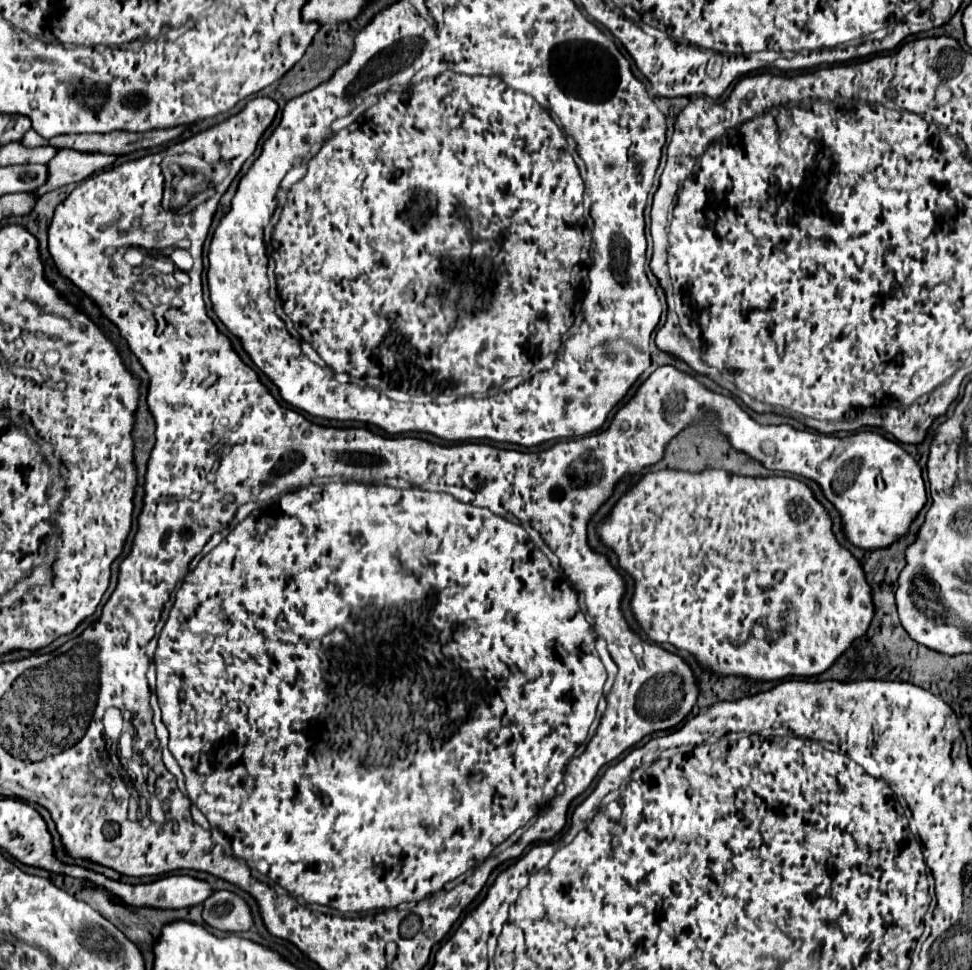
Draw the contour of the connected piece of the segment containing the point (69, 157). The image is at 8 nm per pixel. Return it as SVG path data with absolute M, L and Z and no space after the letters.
M59 150L57 156L49 162L49 184L37 190L37 196L57 190L67 184L77 184L91 174L103 170L105 166L115 164L119 156L115 154L101 154L101 152L77 152L77 150Z

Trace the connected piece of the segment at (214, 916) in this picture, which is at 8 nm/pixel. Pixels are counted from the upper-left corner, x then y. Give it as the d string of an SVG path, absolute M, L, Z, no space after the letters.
M217 890L203 902L203 920L225 932L245 932L253 926L249 904L229 890Z

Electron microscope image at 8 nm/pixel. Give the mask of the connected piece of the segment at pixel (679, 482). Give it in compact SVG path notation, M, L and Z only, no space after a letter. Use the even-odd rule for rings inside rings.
M665 468L659 472L648 472L632 488L629 488L613 506L609 516L597 524L597 536L599 540L611 548L617 558L621 568L633 578L633 598L631 598L631 610L635 620L639 622L641 630L657 644L671 644L677 650L689 652L699 666L711 670L717 676L743 676L749 680L781 680L787 676L819 676L825 670L829 670L839 656L853 646L853 642L861 636L867 634L869 624L875 616L875 604L873 604L873 588L867 582L865 570L861 562L847 550L843 548L833 532L833 520L825 506L815 498L813 490L789 476L767 476L767 478L751 478L751 476L741 476L741 474L729 474L727 470L715 470L715 468L705 468L703 472L689 472L689 470L673 470ZM771 620L783 620L779 628L771 628ZM749 628L755 628L755 650L753 648L739 648L733 646L737 640L745 640L745 632Z

